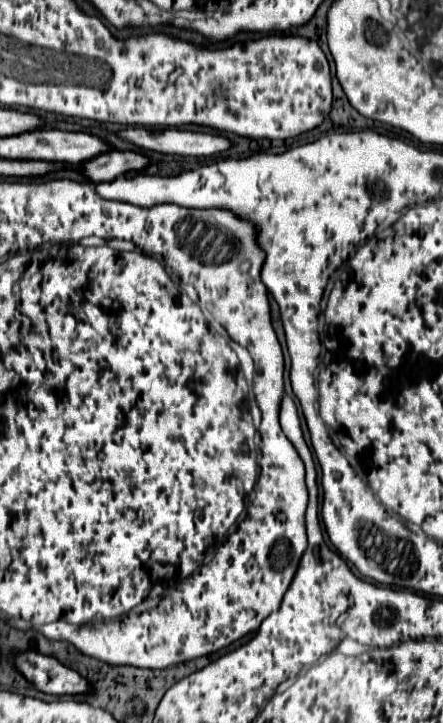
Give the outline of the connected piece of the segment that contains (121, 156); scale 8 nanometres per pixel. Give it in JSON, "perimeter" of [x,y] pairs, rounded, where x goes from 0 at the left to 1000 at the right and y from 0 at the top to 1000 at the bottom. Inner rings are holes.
{"perimeter":[[[242,209],[183,225],[183,234],[205,253],[223,253],[223,250],[251,250],[273,239],[300,234],[323,234],[332,225],[336,225],[332,217],[300,209]]]}

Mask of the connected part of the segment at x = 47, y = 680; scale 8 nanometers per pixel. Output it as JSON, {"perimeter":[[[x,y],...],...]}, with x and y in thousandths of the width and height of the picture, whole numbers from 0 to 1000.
{"perimeter":[[[79,900],[34,903],[29,920],[65,945],[74,945],[97,959],[169,961],[201,956],[201,945],[174,928],[133,917],[124,909],[106,909]]]}

